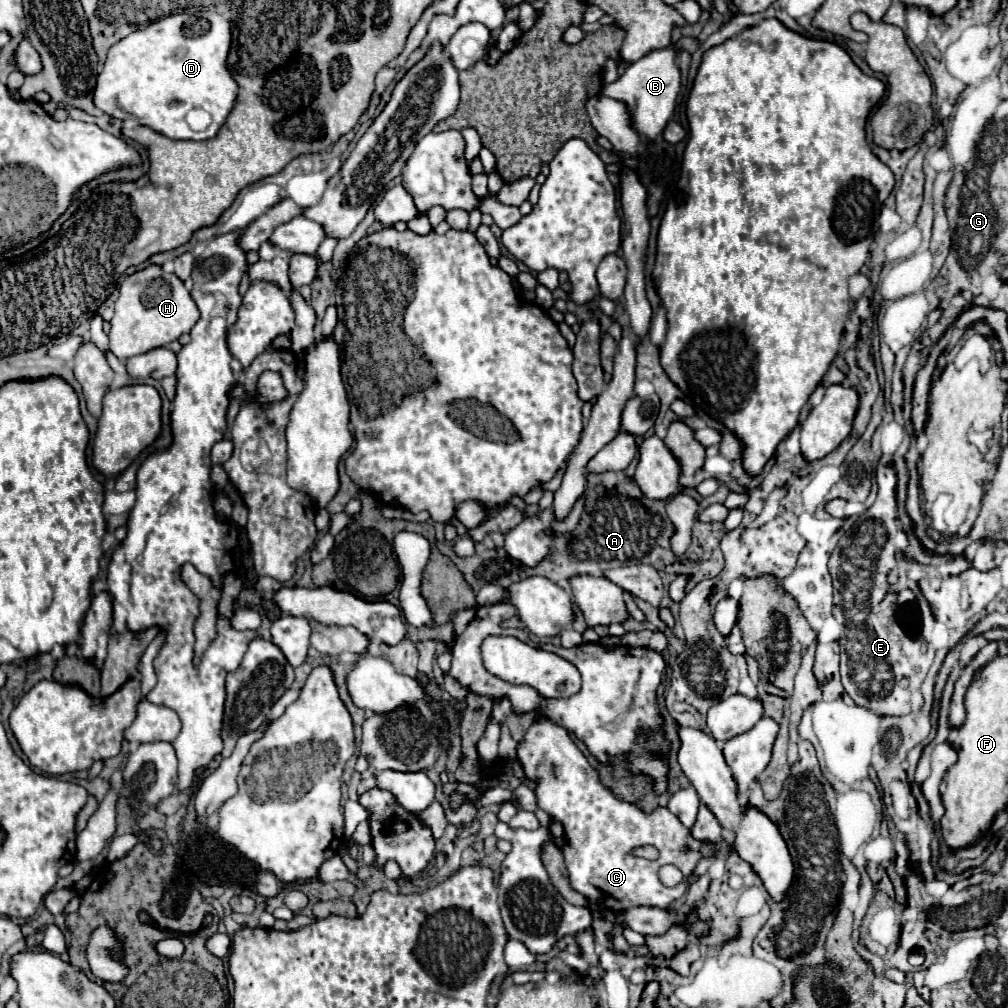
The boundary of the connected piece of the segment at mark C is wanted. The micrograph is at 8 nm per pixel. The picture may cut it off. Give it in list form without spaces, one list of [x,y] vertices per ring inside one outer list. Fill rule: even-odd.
[[[544,716],[518,742],[516,758],[526,770],[528,780],[536,784],[538,806],[552,818],[550,836],[564,856],[572,890],[614,914],[634,906],[668,908],[686,894],[694,868],[702,858],[700,846],[704,842],[692,838],[690,830],[668,808],[656,808],[648,814],[636,804],[620,800],[600,782],[598,770],[590,766],[570,734]],[[644,844],[658,848],[656,860],[630,856],[632,848]],[[664,864],[674,864],[682,870],[684,880],[678,886],[666,888],[660,882],[658,870]]]

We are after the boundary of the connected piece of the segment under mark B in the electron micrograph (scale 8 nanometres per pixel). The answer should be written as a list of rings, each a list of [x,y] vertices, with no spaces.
[[[674,26],[672,44],[668,48],[652,50],[644,58],[632,62],[614,84],[604,86],[606,96],[626,102],[632,114],[634,128],[638,130],[638,134],[644,134],[648,140],[654,140],[664,130],[676,106],[676,96],[680,92],[680,68],[676,64],[676,43],[681,36],[681,28]]]

